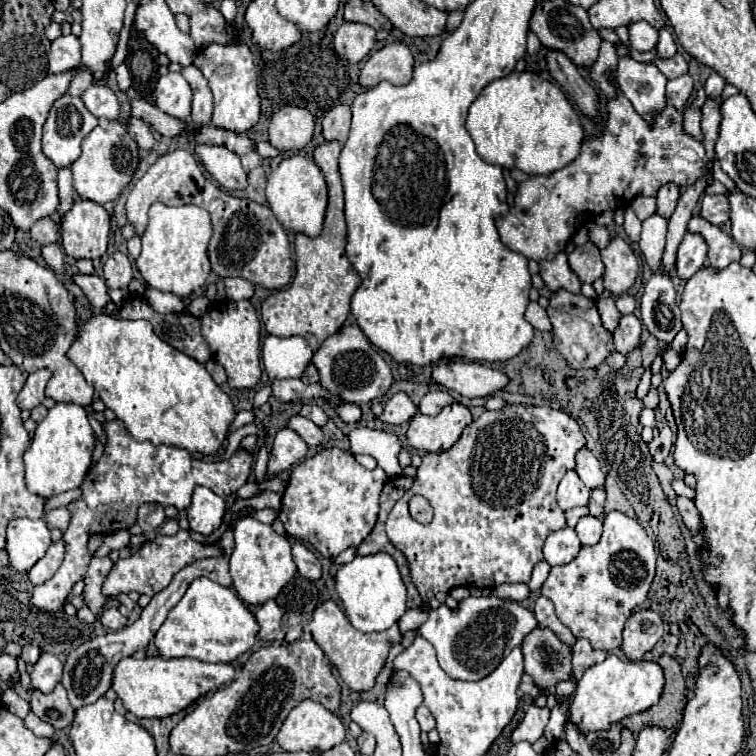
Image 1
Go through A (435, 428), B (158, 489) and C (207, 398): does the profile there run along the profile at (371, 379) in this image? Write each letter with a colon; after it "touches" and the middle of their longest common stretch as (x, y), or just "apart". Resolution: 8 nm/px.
A: apart
B: apart
C: apart

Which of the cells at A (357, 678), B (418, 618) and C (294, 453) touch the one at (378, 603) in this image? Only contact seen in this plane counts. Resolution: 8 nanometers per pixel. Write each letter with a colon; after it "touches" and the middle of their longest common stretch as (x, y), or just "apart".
A: touches (359, 629)
B: touches (401, 615)
C: apart

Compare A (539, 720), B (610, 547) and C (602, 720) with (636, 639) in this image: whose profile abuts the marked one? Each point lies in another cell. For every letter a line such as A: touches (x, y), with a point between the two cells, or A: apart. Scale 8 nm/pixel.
A: apart
B: touches (624, 626)
C: touches (634, 660)

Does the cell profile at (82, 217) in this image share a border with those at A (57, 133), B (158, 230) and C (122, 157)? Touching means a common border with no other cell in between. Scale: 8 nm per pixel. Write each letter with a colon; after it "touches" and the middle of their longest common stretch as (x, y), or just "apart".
A: apart
B: apart
C: touches (90, 199)

